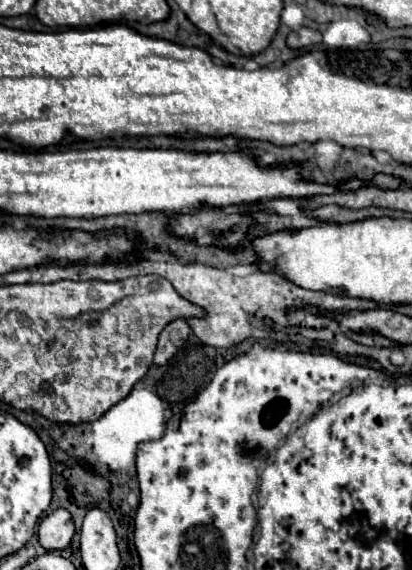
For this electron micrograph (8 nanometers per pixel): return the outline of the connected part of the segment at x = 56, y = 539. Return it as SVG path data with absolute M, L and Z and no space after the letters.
M55 509L41 521L37 535L39 535L39 543L47 551L65 549L75 535L75 523L71 513L67 509Z

